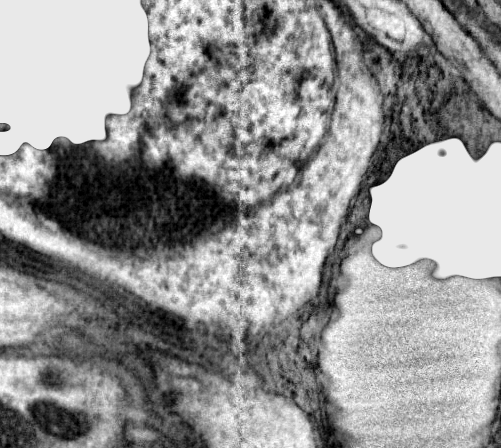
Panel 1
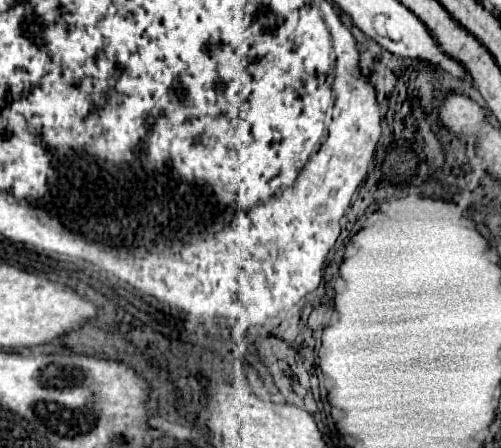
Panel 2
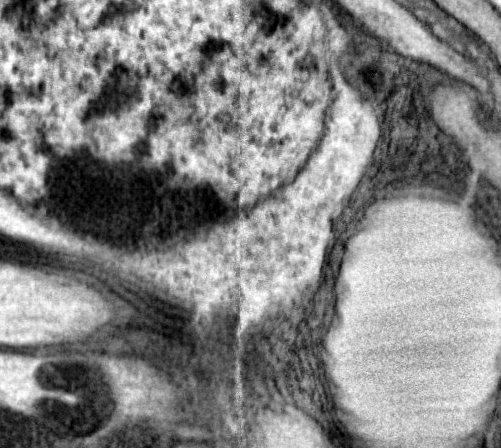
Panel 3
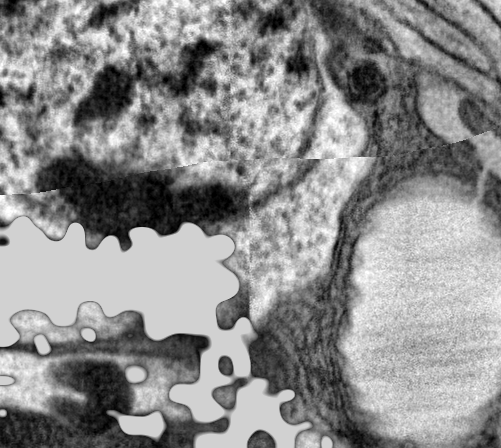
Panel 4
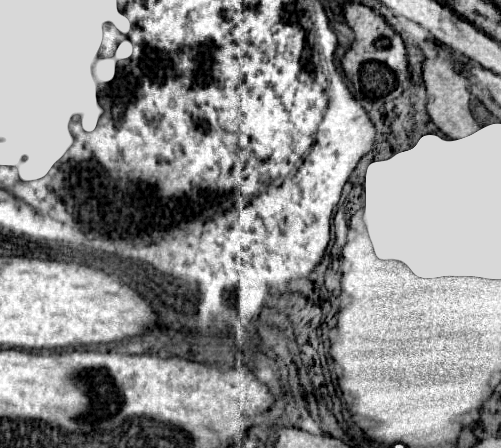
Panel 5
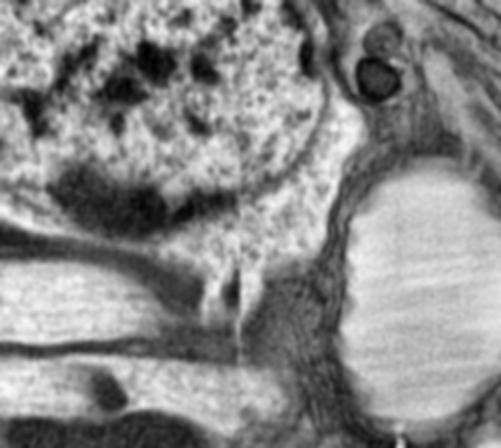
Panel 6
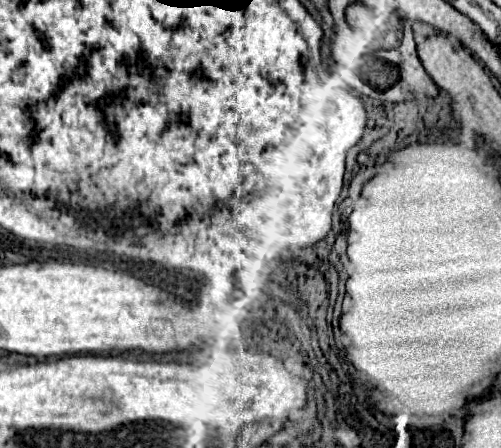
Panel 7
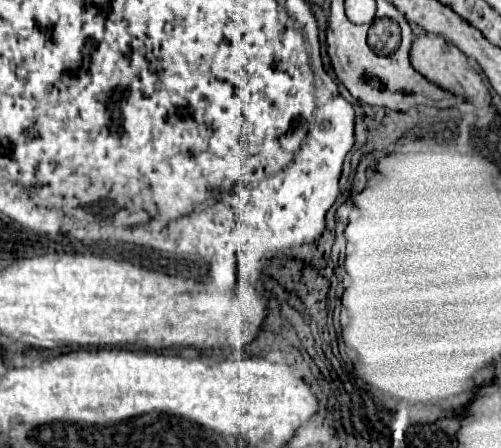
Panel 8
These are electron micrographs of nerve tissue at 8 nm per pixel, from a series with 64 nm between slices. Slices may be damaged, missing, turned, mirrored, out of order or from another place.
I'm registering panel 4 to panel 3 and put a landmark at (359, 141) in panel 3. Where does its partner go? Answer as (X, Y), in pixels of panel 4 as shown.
(349, 143)

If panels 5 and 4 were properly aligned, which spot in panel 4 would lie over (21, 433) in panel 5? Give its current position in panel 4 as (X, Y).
(31, 431)

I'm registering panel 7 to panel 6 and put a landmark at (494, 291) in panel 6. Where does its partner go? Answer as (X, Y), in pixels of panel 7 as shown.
(497, 284)

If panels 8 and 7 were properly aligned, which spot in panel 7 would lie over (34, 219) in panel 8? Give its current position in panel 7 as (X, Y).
(31, 226)

